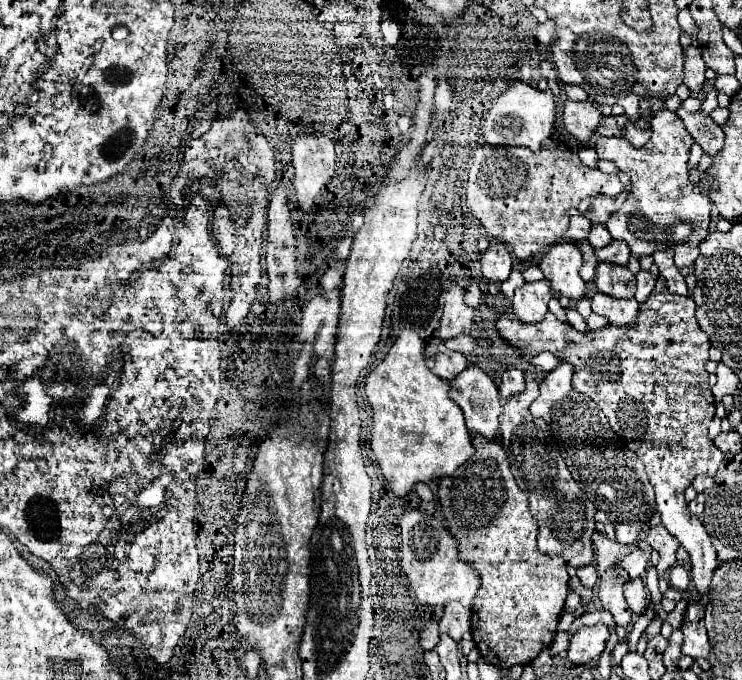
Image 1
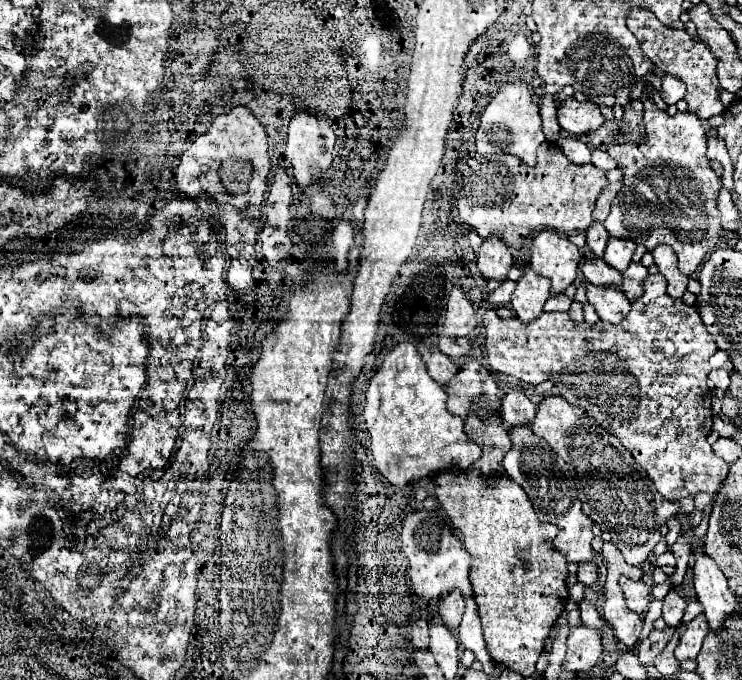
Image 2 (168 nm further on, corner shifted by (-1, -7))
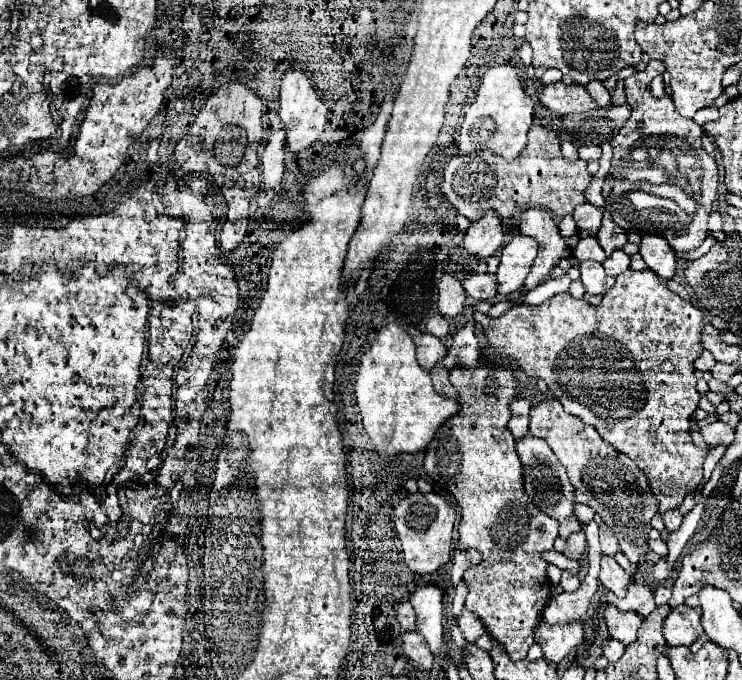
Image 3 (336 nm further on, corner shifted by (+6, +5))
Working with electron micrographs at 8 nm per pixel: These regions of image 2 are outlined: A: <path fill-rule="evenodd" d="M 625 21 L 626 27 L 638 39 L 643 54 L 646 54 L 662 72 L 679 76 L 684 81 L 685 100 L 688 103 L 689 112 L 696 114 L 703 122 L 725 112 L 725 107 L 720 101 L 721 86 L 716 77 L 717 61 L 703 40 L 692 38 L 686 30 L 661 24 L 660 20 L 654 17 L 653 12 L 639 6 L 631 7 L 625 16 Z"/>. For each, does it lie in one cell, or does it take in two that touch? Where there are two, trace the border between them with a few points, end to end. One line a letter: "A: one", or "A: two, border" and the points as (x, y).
A: one

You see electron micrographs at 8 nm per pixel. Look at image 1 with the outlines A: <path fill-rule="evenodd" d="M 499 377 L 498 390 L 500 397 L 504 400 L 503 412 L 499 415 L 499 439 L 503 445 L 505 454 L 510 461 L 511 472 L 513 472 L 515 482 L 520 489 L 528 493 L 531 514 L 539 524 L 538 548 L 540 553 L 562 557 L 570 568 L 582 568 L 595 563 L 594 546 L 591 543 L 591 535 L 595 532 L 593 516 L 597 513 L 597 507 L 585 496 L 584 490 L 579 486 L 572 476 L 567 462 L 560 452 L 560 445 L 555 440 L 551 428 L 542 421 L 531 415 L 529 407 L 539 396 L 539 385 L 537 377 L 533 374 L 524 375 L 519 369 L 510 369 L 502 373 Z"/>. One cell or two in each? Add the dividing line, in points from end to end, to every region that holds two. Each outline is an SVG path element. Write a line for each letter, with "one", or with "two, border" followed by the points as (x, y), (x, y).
A: two, border (525, 376), (525, 390), (515, 393), (505, 401)

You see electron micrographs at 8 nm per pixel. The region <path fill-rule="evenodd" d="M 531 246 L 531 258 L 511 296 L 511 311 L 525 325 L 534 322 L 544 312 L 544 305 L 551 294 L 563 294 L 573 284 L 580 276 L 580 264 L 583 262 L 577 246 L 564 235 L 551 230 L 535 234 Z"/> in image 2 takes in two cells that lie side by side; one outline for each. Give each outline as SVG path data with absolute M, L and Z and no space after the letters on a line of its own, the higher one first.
M543 230L533 236L527 265L536 275L549 278L551 294L563 294L580 276L583 259L573 242L562 234Z
M528 265L524 266L524 270L511 296L511 311L517 320L526 325L544 312L544 305L551 295L551 283L549 278L536 275Z

